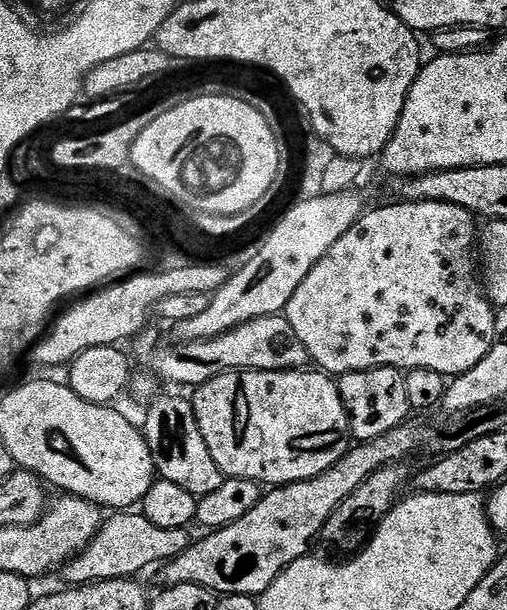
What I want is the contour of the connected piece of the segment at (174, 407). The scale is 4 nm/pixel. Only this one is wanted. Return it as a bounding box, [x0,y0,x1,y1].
[143,397,226,498]

